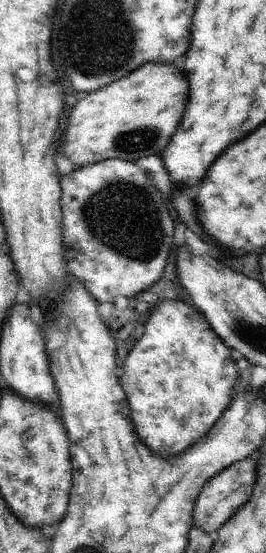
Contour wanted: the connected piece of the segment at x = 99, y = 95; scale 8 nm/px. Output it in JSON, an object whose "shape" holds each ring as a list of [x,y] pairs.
{"shape":[[[141,65],[125,77],[105,87],[88,93],[70,109],[63,145],[59,147],[61,156],[65,155],[75,167],[93,165],[109,159],[134,161],[139,157],[161,155],[159,151],[169,143],[183,117],[187,101],[187,81],[181,71],[173,71],[173,65]]]}

